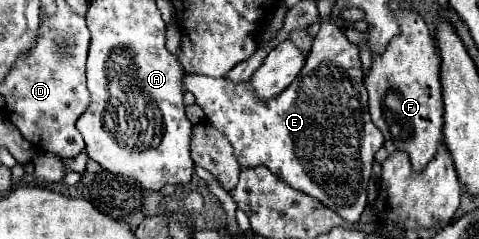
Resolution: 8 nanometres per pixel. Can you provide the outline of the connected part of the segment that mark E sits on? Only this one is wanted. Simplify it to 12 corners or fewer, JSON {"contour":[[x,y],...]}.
{"contour":[[320,16],[276,98],[186,74],[242,168],[346,222],[374,154],[358,48]]}

